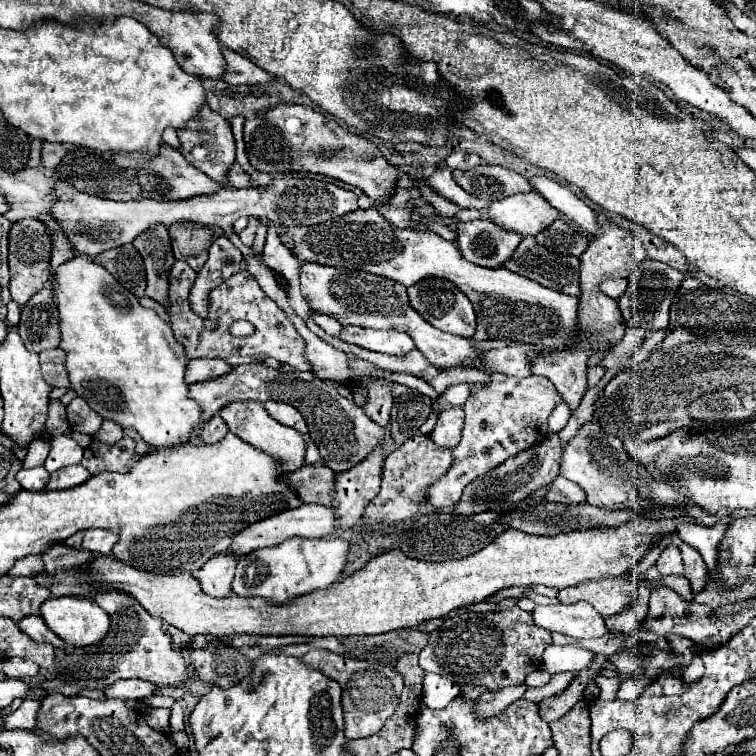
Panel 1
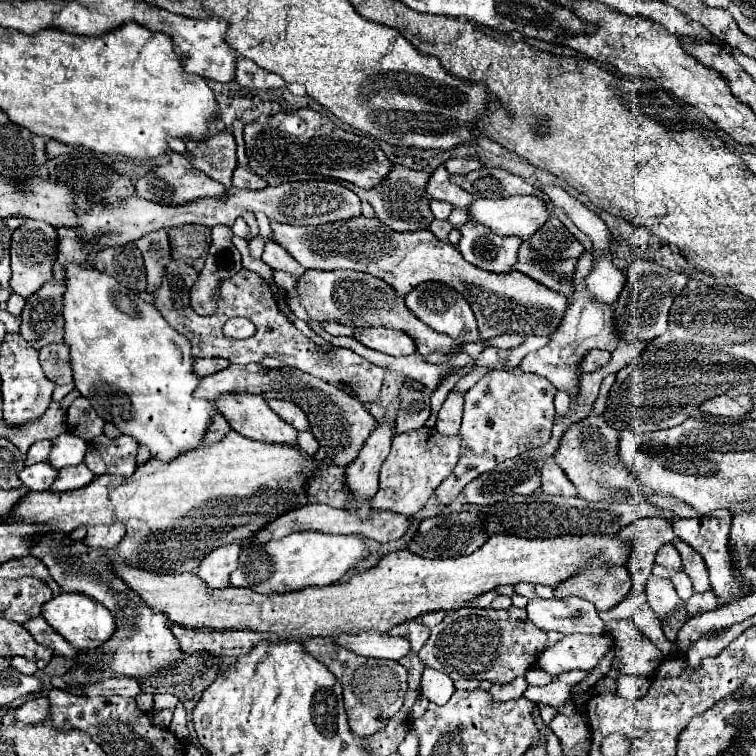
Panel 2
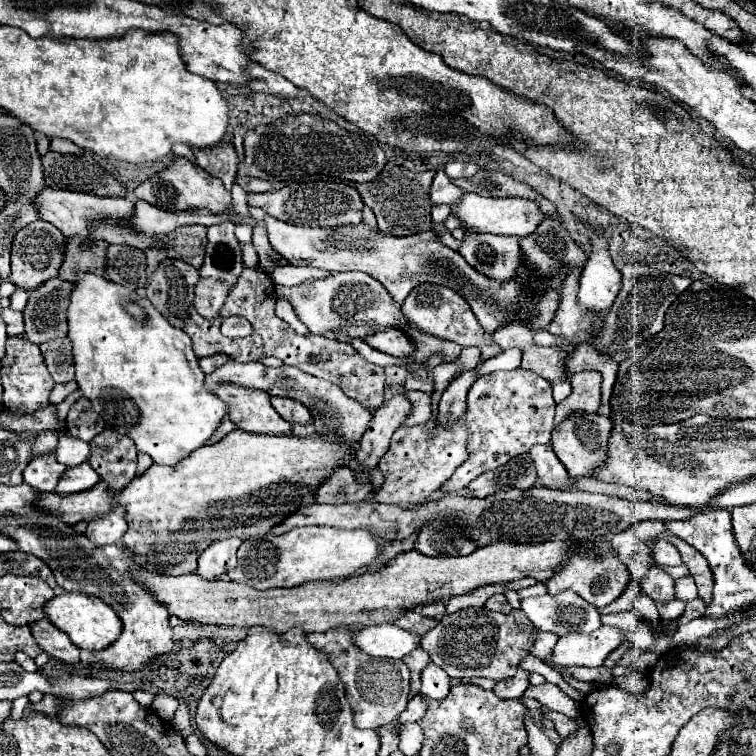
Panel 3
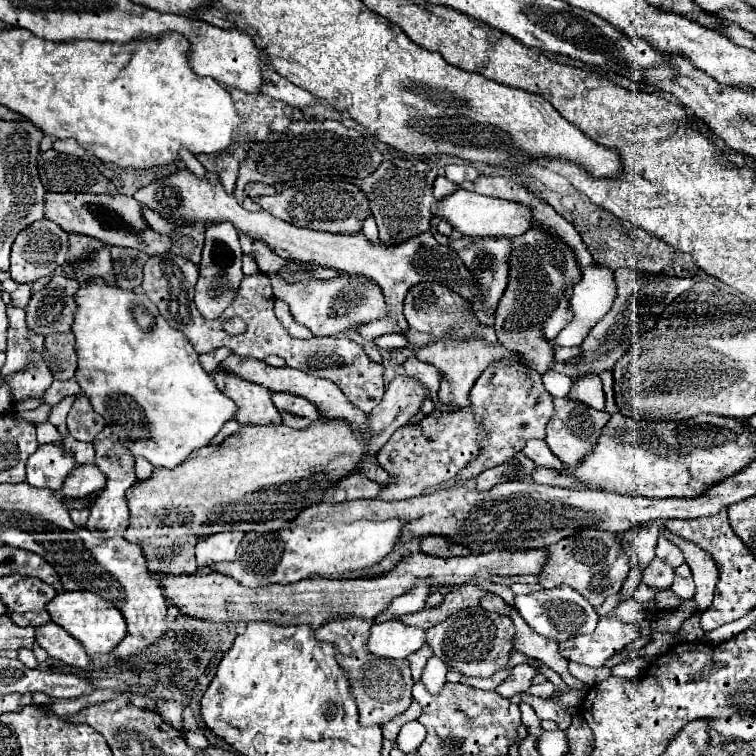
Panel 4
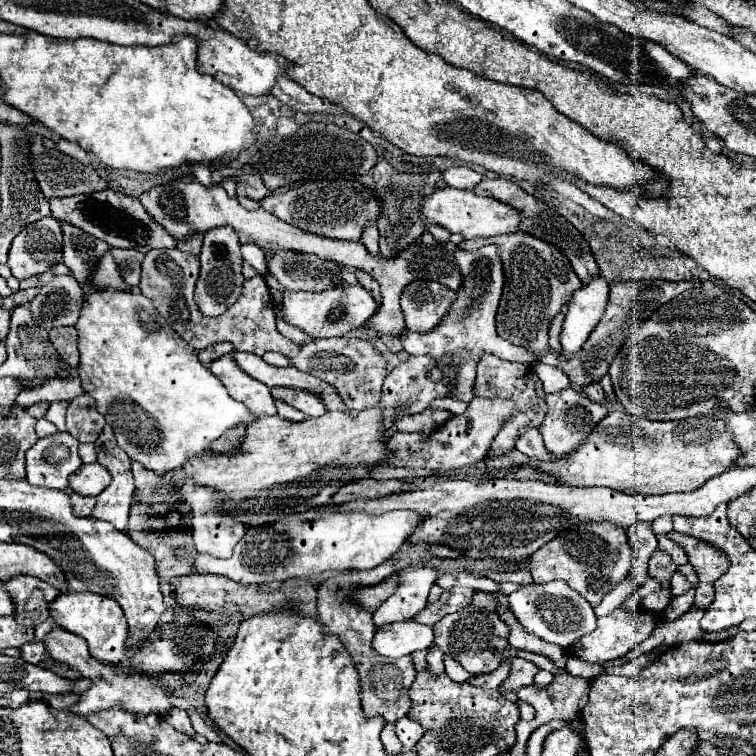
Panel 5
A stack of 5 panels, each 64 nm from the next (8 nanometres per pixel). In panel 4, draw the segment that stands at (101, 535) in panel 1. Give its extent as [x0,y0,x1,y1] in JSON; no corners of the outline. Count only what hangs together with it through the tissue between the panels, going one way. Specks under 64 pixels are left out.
[88,428,136,538]

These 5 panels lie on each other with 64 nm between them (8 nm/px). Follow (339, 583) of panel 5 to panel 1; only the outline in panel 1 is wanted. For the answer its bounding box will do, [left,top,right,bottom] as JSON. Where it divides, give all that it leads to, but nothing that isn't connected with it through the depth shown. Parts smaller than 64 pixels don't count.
[302,650,404,740]

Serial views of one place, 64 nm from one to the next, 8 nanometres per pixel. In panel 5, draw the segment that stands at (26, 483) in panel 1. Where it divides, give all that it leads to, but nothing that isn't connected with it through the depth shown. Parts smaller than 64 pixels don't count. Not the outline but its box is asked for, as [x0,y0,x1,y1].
[26,432,82,490]

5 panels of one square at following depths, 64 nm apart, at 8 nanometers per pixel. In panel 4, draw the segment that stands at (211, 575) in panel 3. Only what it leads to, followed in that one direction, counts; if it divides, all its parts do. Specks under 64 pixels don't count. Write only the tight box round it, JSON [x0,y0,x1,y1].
[196,532,244,568]

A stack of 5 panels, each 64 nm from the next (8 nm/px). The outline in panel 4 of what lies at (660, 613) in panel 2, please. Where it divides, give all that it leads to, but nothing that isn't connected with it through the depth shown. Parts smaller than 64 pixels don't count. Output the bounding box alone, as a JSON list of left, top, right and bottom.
[642,558,674,592]

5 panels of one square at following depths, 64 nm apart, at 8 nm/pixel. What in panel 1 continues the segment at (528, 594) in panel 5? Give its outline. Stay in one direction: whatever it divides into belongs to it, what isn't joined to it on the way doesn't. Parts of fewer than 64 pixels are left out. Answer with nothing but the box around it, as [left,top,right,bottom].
[532,602,608,640]

